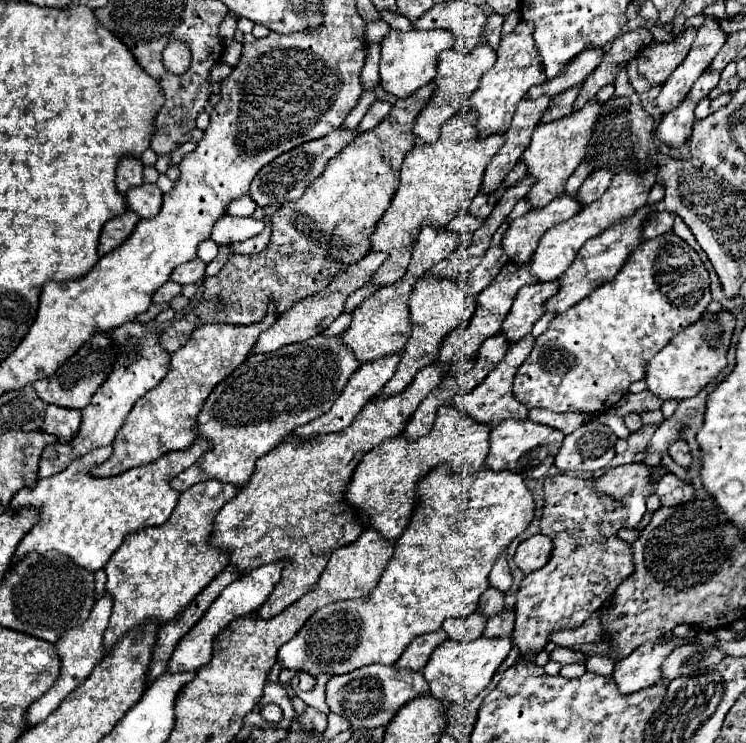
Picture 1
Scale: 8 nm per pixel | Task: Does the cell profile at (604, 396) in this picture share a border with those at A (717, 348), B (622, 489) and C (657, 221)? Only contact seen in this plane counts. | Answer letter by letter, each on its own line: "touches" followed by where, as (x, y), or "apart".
A: touches (669, 341)
B: apart
C: touches (657, 236)

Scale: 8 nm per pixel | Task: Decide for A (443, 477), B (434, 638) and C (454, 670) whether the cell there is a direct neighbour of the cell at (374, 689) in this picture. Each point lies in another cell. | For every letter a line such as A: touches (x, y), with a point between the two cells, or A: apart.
A: touches (363, 666)
B: touches (406, 668)
C: touches (427, 682)

